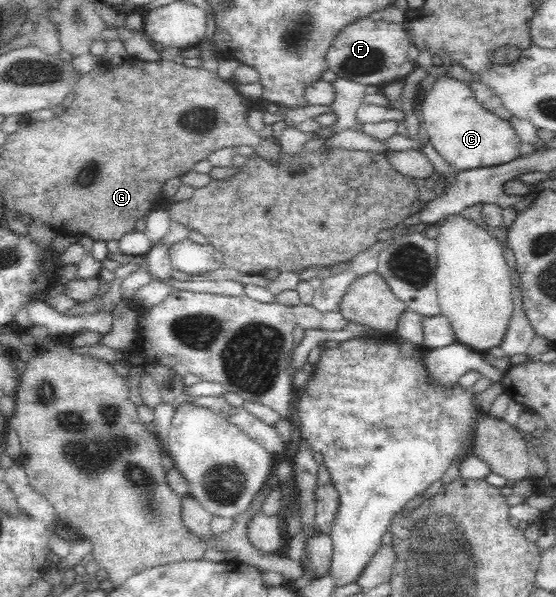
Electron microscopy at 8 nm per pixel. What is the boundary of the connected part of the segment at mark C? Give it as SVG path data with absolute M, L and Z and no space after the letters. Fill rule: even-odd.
M435 69L436 80L422 100L426 132L439 157L456 171L498 166L519 156L521 138L508 119L482 109L467 83L446 77L444 69Z

